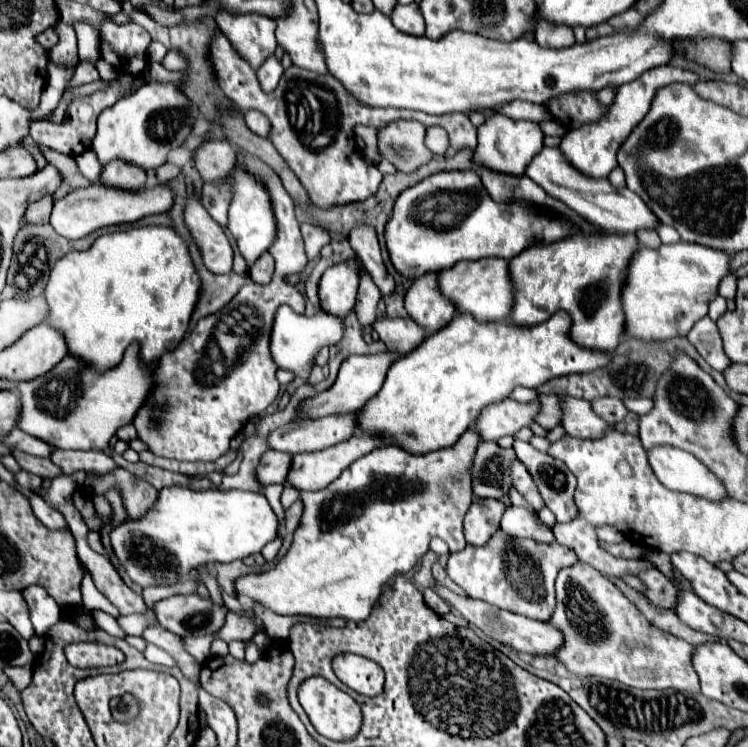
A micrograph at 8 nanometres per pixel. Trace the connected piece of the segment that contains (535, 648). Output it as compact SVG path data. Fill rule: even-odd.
M437 584L435 592L443 600L447 600L465 620L469 620L469 624L477 626L489 638L493 638L493 640L497 640L497 642L513 648L515 652L535 654L535 656L541 656L541 658L555 658L557 650L563 646L563 634L561 634L561 630L557 630L549 622L537 622L537 620L531 620L527 616L519 616L519 614L511 614L507 610L491 608L491 604L483 604L481 600L471 600L469 596L457 596L457 594L453 594L451 590L447 590L441 584Z

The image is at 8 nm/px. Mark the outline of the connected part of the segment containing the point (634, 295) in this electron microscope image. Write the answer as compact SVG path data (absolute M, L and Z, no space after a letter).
M661 244L657 250L649 250L641 246L637 254L633 256L629 270L627 270L627 282L623 290L623 310L627 316L627 336L639 338L639 340L667 340L675 336L687 336L691 326L707 316L709 302L717 296L719 282L731 272L731 254L701 246L701 244Z

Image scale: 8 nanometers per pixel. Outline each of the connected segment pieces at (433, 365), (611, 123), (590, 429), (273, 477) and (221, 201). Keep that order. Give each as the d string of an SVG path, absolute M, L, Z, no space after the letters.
M563 310L529 328L511 322L481 324L471 314L457 314L451 324L389 368L379 394L359 412L359 430L395 436L397 446L413 454L453 446L487 404L505 400L513 388L537 388L557 376L593 372L611 364L609 352L583 348L569 332L571 316Z
M657 66L651 68L647 72L643 72L637 80L623 84L617 94L615 100L611 102L611 106L607 108L607 114L597 120L597 122L589 122L583 124L571 132L567 132L561 140L561 150L567 156L567 160L581 170L583 174L591 176L591 178L607 178L607 174L617 166L617 150L621 146L623 140L627 140L627 136L631 134L631 130L643 120L643 116L649 112L651 102L655 98L655 92L663 86L669 86L673 82L681 82L681 84L689 84L693 86L695 82L699 82L699 74L677 68L677 66Z
M559 396L561 400L561 426L569 436L577 438L599 438L611 424L599 420L595 412L591 412L591 404L587 400Z
M269 450L263 454L261 464L257 468L257 478L261 484L283 484L287 480L291 468L293 454Z
M203 184L203 194L201 194L201 204L209 212L209 216L221 224L223 228L227 226L227 208L229 208L231 192L227 184Z

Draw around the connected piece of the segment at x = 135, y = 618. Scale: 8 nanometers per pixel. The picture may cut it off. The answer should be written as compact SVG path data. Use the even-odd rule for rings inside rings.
M149 606L145 614L131 614L131 616L121 616L117 618L117 622L121 624L121 628L129 634L129 636L143 636L143 630L159 624L155 618L153 608Z

